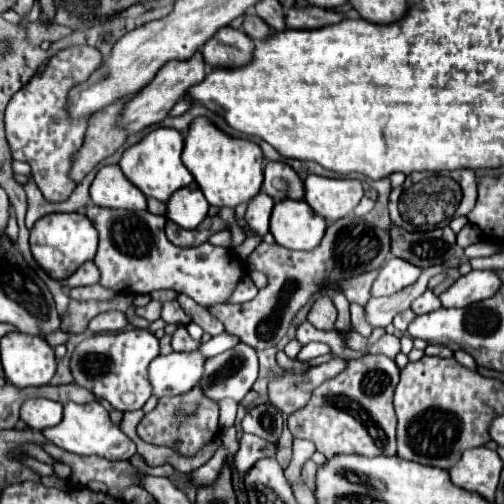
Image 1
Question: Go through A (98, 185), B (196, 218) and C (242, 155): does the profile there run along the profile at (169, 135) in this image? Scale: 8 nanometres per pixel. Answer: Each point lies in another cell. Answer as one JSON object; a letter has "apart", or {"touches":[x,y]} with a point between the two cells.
{"A":{"touches":[131,181]},"B":{"touches":[177,190]},"C":{"touches":[183,161]}}

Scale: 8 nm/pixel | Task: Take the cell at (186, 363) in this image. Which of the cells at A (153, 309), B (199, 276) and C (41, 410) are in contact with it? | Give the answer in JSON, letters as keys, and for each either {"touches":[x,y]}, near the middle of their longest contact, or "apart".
{"A":"apart","B":"apart","C":"apart"}

